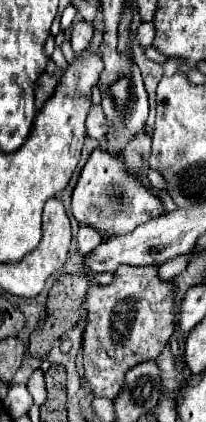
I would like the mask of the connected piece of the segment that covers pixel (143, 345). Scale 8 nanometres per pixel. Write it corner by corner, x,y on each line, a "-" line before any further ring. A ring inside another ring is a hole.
118,267
114,281
106,287
90,287
84,299
84,377
92,385
96,397
114,399
128,369
142,361
156,359
176,329
174,309
176,285
166,283
156,267

